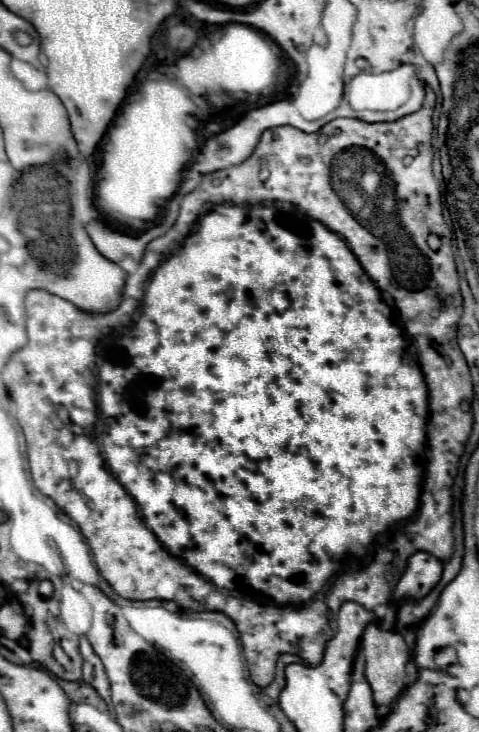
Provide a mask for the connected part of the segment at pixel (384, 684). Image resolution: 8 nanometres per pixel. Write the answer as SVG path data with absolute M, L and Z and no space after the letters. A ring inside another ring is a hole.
M370 625L364 629L362 645L364 645L364 657L366 657L364 675L372 687L374 703L376 703L376 707L378 705L392 705L404 691L404 675L406 675L406 665L410 661L404 637L400 633L382 631L378 625Z

